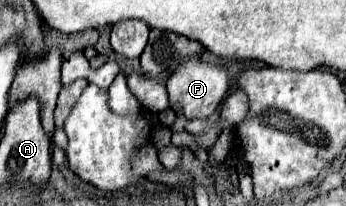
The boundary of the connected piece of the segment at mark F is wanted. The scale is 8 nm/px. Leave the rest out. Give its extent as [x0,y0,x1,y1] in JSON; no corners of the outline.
[166,59,230,119]

